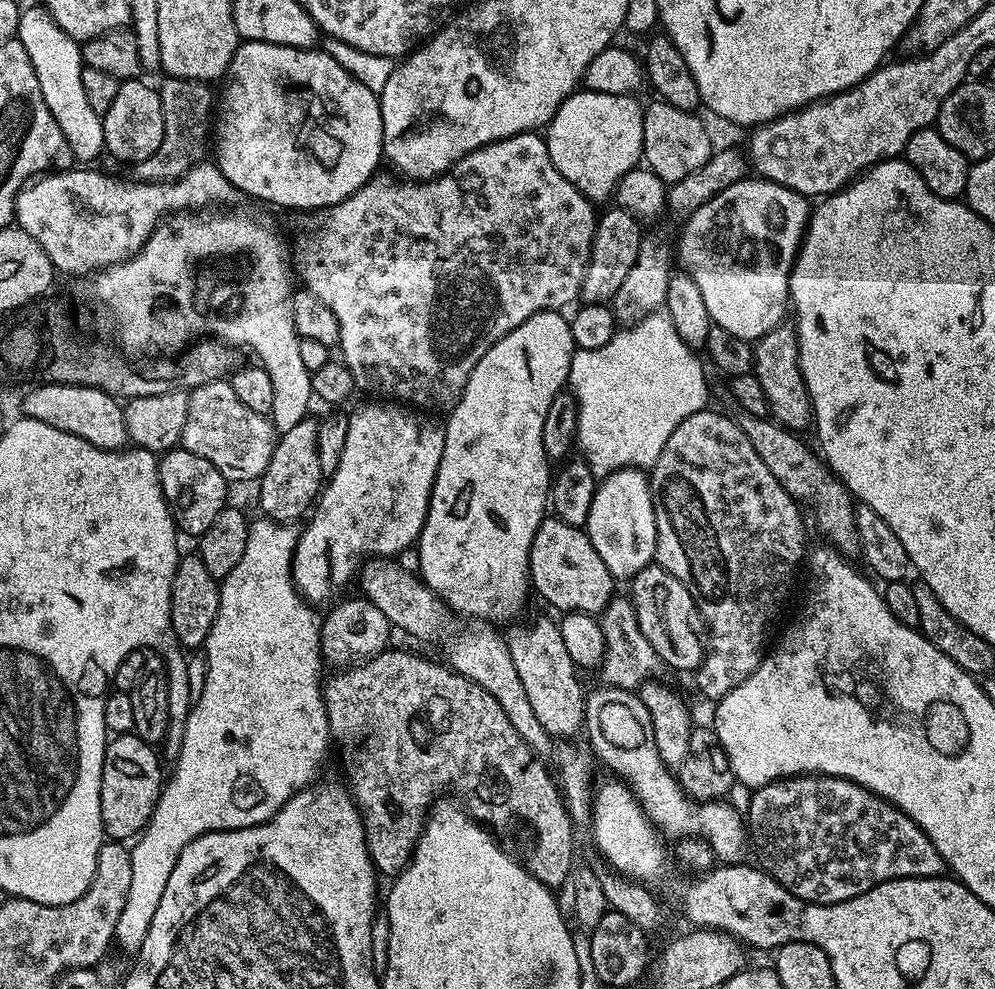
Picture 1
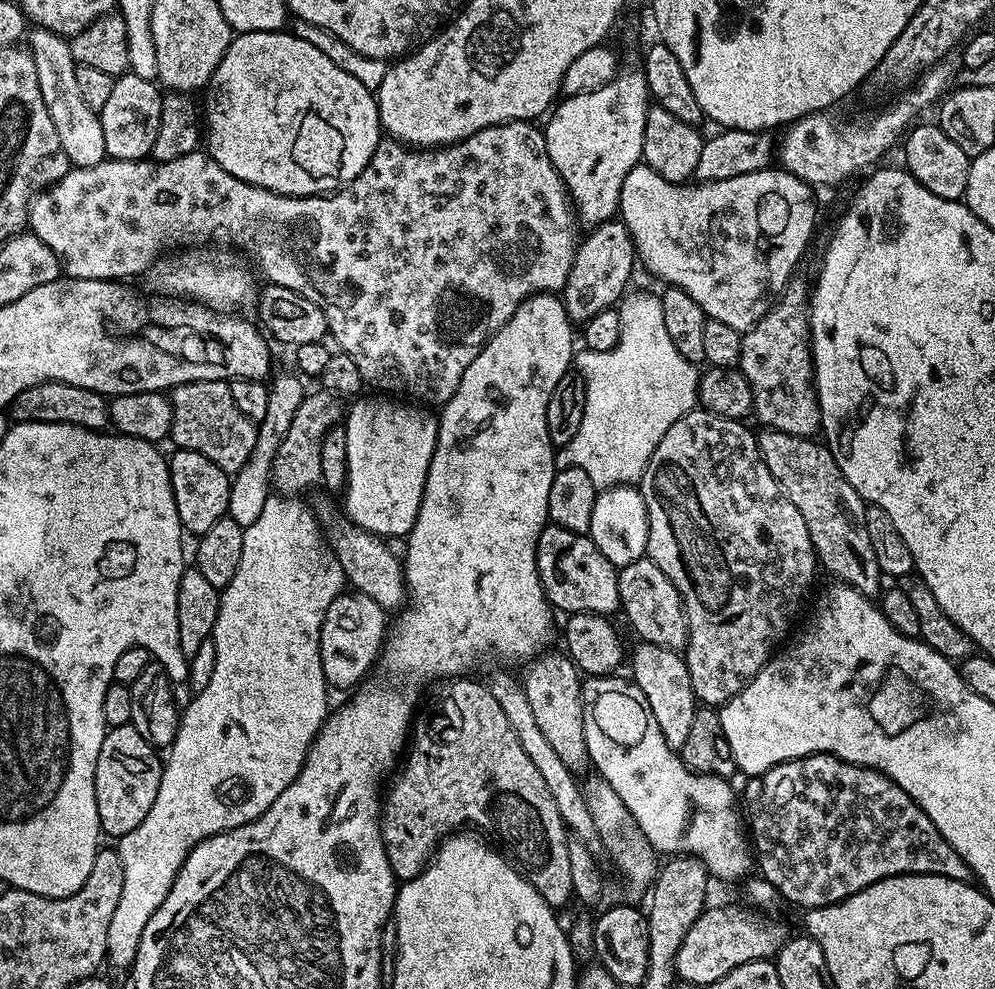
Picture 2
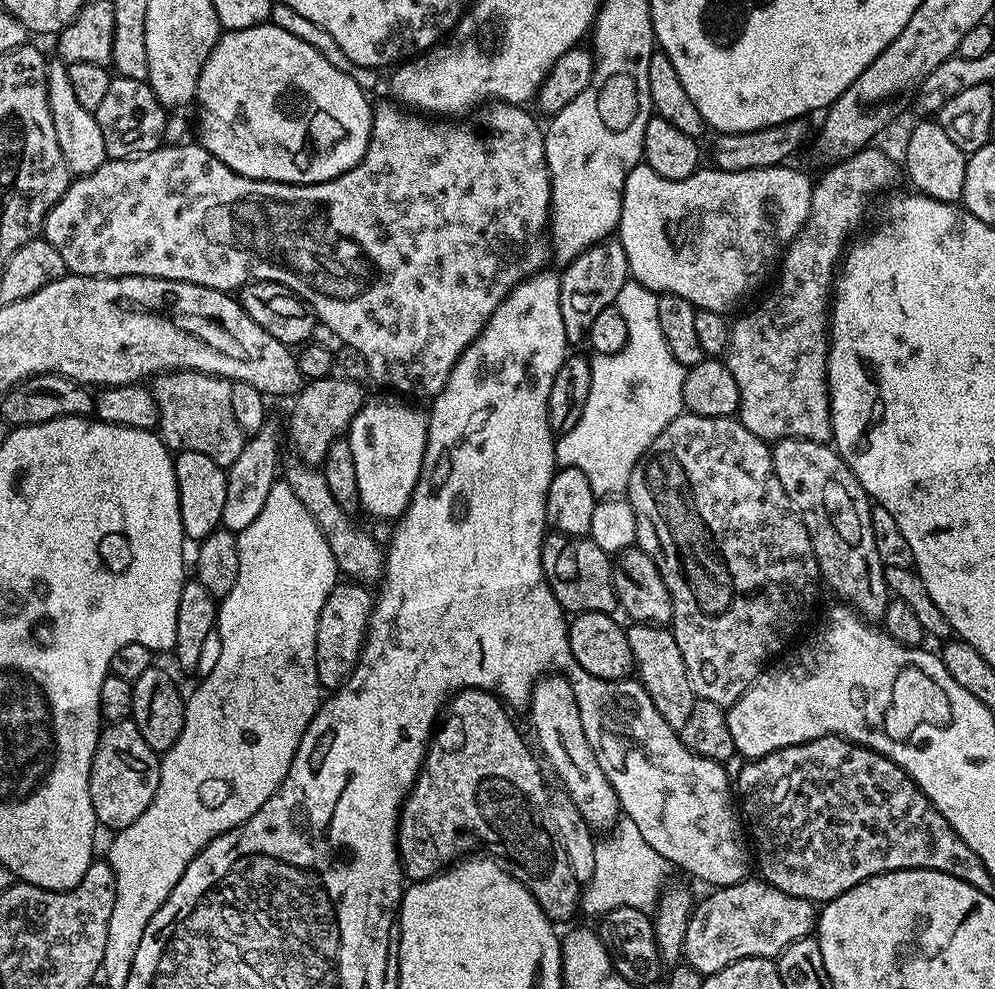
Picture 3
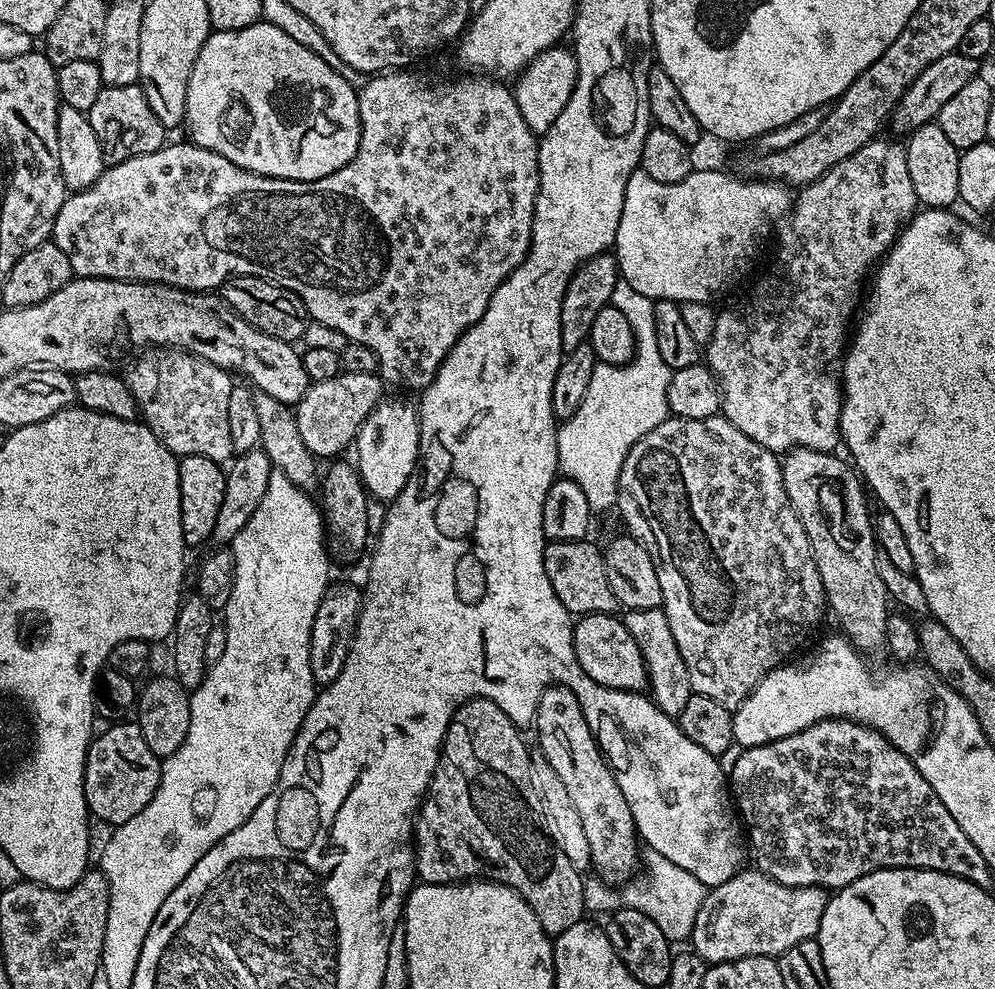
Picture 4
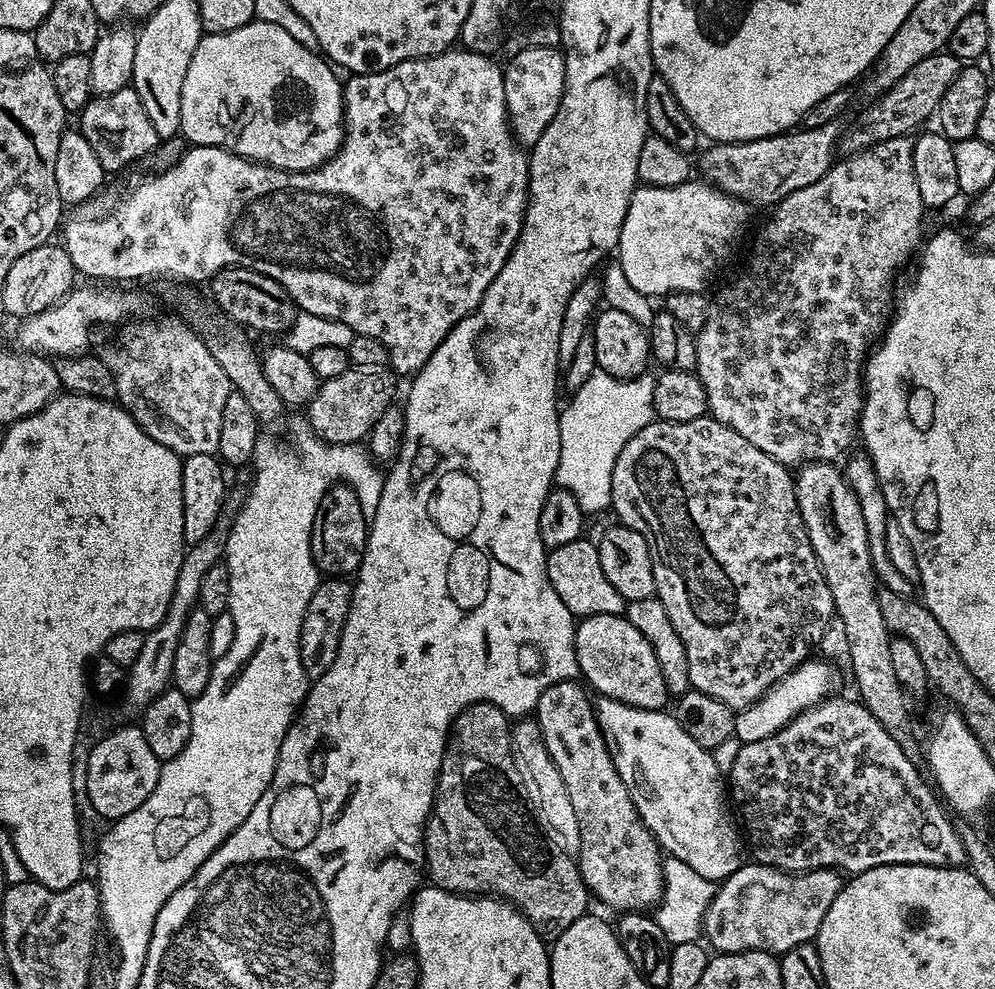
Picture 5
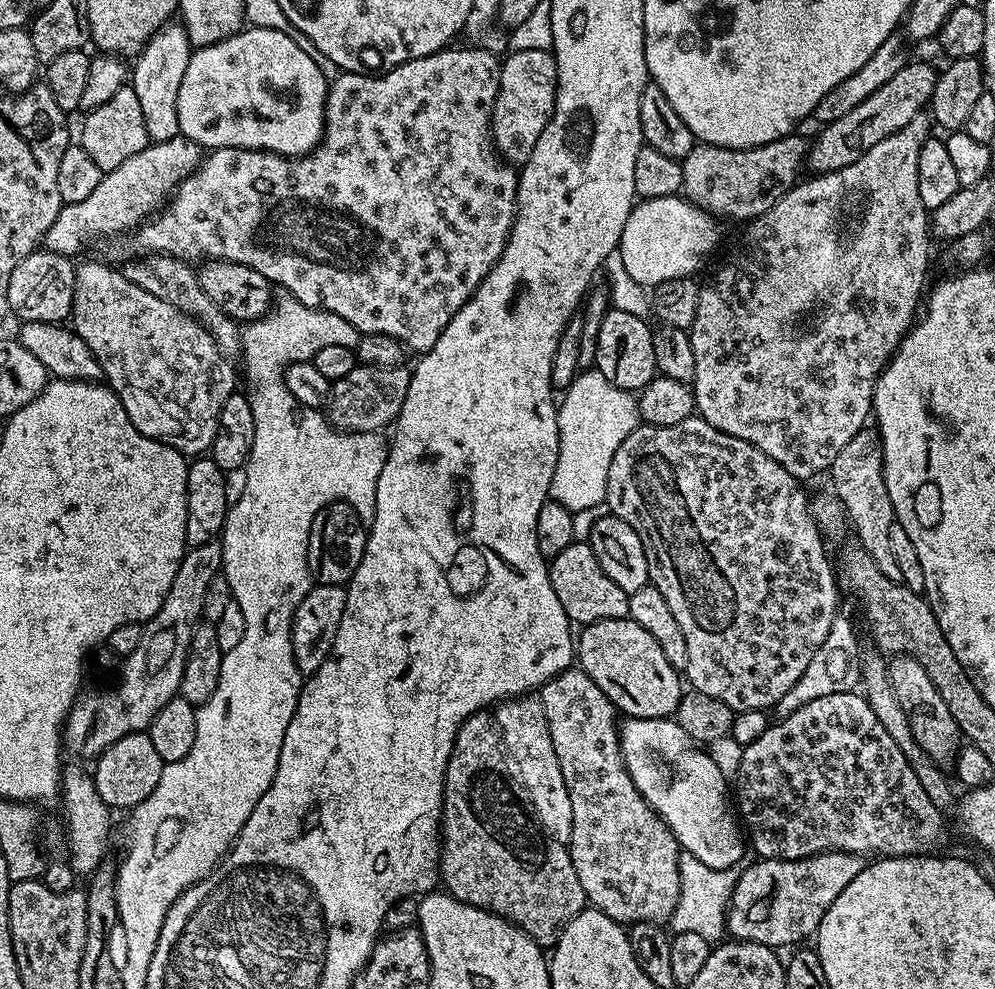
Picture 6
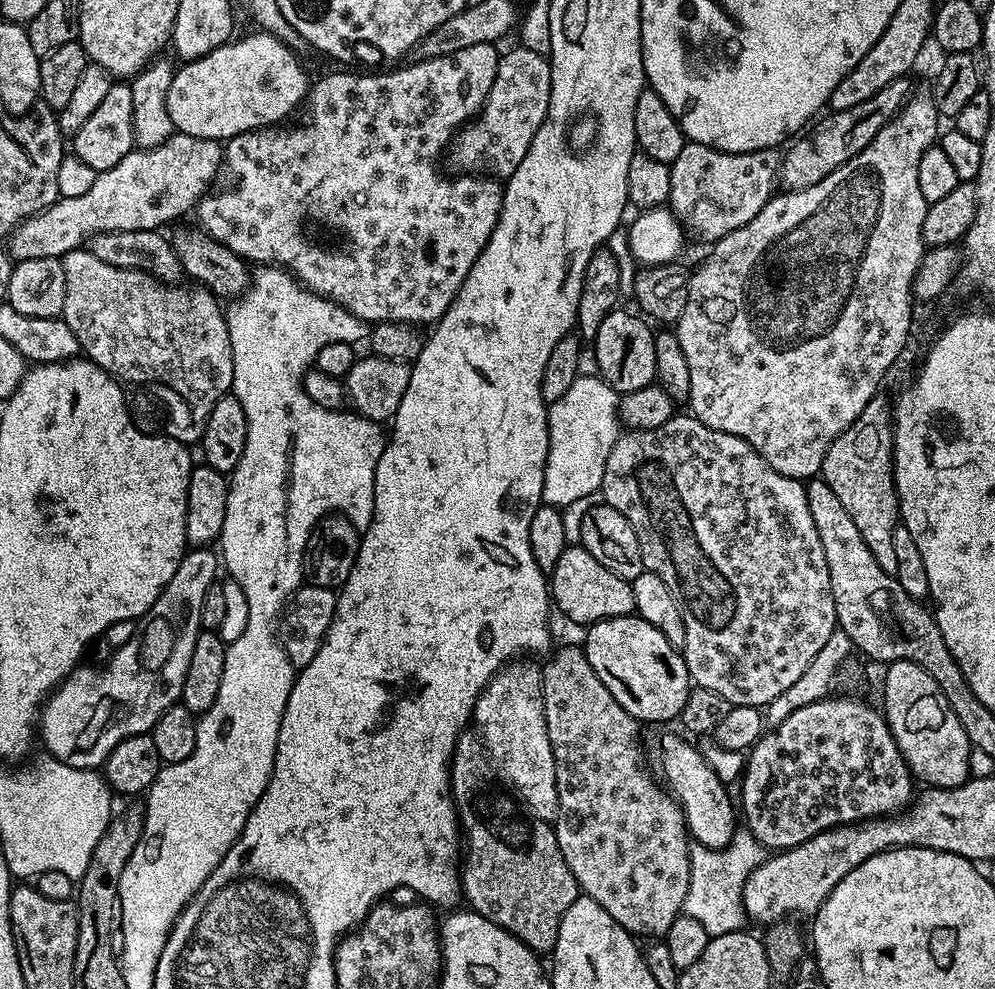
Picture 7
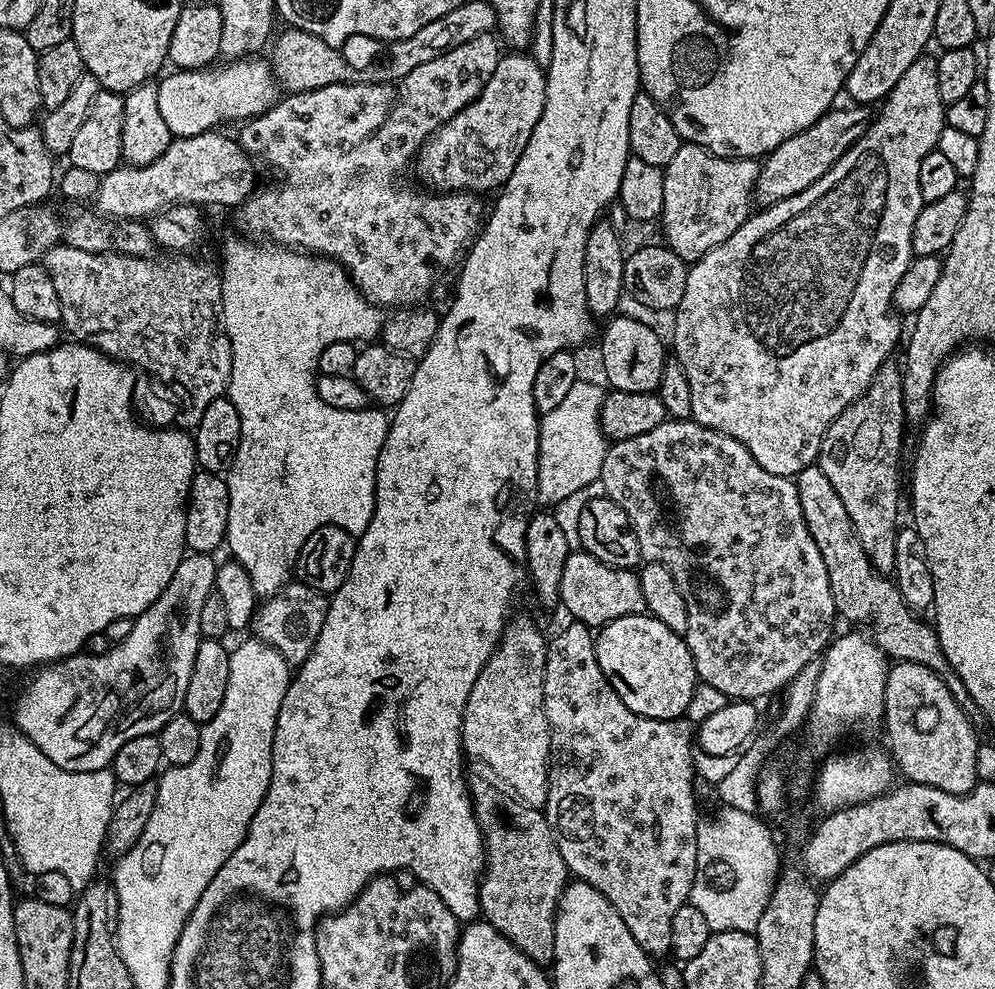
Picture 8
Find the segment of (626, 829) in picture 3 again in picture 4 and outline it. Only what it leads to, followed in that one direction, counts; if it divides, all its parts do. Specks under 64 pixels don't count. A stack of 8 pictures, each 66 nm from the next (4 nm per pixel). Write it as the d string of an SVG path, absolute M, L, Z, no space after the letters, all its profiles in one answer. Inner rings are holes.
M652 849L643 851L642 868L646 870L647 878L640 874L625 881L620 887L609 885L598 876L587 877L583 886L585 909L589 913L604 912L603 914L610 914L621 907L639 910L657 923L669 943L687 941L691 937L694 919L697 918L708 890L694 874L687 873L682 866L675 865Z

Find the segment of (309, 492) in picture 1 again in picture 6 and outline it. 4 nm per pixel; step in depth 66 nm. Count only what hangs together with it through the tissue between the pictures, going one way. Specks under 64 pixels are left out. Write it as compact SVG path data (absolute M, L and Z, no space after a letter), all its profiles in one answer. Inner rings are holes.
M357 363L346 378L331 385L332 401L327 401L327 423L341 432L380 432L391 425L406 402L406 390L410 386L411 371L407 367L378 366Z

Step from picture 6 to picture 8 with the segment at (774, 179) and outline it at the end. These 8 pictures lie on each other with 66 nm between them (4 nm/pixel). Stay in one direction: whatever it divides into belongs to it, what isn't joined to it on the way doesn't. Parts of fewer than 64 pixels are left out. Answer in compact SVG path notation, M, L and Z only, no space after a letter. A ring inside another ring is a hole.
M681 143L678 154L663 168L666 194L662 194L659 223L664 224L666 247L685 262L695 262L726 242L753 211L761 165L756 158L719 156L697 144Z

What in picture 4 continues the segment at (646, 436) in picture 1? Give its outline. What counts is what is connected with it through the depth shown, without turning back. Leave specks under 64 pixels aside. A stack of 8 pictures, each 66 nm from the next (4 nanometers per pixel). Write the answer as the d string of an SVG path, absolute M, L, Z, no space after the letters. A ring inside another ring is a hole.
M621 279L614 286L611 307L622 310L622 314L626 314L626 322L630 322L634 330L636 356L629 364L597 363L594 374L590 374L590 386L586 386L586 398L582 398L582 406L578 406L578 414L574 414L574 418L563 421L556 429L559 475L565 480L578 482L582 494L586 494L586 502L590 502L593 513L596 514L606 511L607 508L610 510L616 508L622 462L626 462L626 454L630 454L632 447L646 434L650 434L654 426L658 426L670 416L666 390L670 386L673 369L668 368L666 362L662 362L662 353L658 351L654 301L634 290L633 286Z

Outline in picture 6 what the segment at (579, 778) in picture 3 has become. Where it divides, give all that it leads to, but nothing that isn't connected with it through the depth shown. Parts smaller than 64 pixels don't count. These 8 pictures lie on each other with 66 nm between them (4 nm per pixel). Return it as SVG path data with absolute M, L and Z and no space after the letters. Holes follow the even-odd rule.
M579 667L567 668L565 672L555 676L553 680L547 680L543 688L539 689L538 699L544 705L546 722L550 726L550 738L554 742L554 754L558 754L558 766L562 766L562 778L566 782L566 790L570 794L570 810L574 810L574 826L572 827L572 843L568 845L568 852L572 855L574 870L578 874L578 882L582 882L584 899L591 907L597 908L599 912L605 912L610 918L614 918L619 924L631 926L639 920L652 920L655 912L670 914L675 908L679 898L679 856L681 847L677 844L674 834L664 821L648 807L642 794L634 786L630 774L624 765L624 755L620 753L620 734L618 731L618 716L614 711L612 703L606 698L604 691L591 680Z

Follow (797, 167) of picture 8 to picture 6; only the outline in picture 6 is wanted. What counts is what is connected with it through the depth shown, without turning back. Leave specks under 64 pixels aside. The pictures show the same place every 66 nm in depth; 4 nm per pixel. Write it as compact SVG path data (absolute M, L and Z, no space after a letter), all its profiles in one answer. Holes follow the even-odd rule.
M920 60L913 64L912 61L905 63L904 68L898 70L898 74L894 74L894 78L886 82L886 86L878 86L878 90L874 90L874 94L866 98L866 102L854 106L854 110L838 118L838 122L830 122L819 129L816 141L811 141L808 150L807 167L809 164L813 173L823 174L837 172L850 166L850 162L858 162L858 158L862 158L862 154L866 154L870 146L878 146L882 138L890 138L890 134L902 130L906 122L912 122L929 107L937 75L937 69L932 69Z

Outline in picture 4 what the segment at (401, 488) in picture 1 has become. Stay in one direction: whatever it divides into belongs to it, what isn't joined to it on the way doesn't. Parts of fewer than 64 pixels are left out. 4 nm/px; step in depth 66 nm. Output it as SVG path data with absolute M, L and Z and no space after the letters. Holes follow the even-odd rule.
M381 400L362 422L354 441L354 463L360 469L364 486L377 501L391 502L406 486L420 459L420 414L408 400Z

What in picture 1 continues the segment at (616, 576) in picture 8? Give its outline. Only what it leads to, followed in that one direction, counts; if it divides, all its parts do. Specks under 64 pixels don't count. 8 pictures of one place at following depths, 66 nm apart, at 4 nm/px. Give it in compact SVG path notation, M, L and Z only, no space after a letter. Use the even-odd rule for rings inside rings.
M554 514L538 526L530 546L528 574L531 587L548 604L561 608L561 613L586 612L599 614L614 599L614 579L602 562L584 528L575 528L562 522Z

